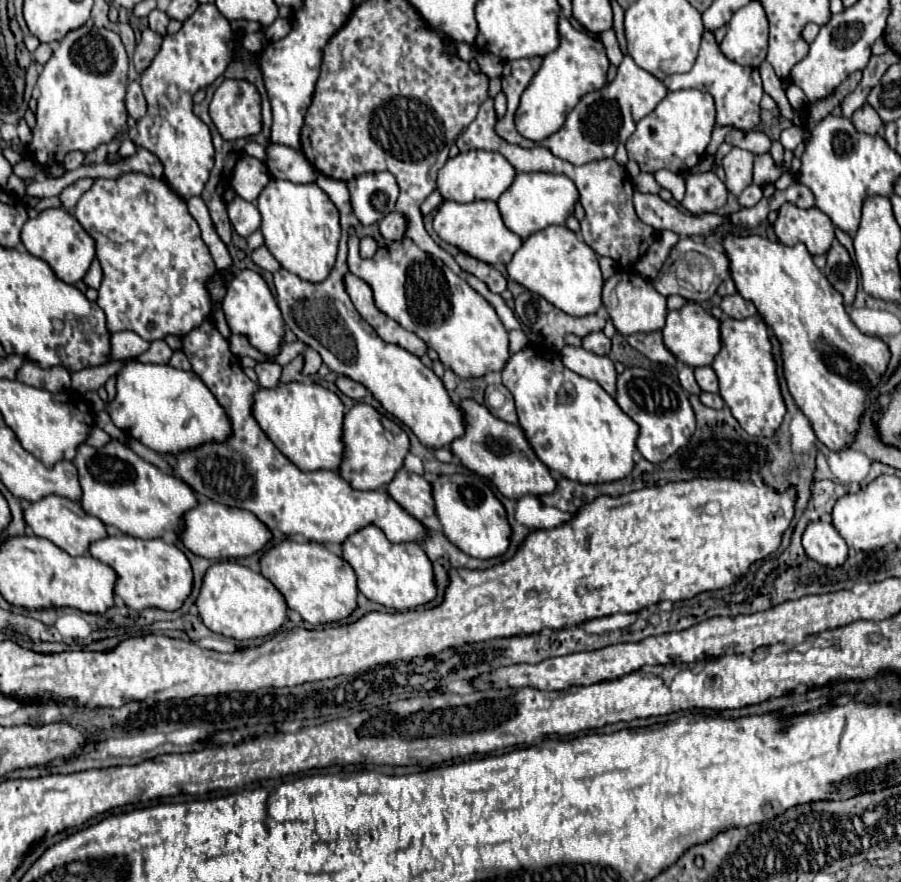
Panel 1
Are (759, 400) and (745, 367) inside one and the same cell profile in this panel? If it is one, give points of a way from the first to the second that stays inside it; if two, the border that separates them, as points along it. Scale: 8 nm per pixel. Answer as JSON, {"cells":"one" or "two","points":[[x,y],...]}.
{"cells":"one","points":[[756,396]]}

